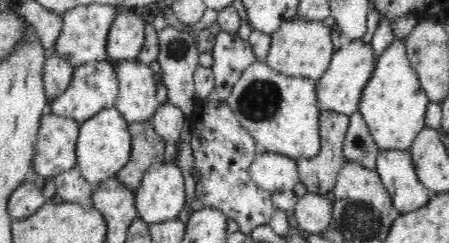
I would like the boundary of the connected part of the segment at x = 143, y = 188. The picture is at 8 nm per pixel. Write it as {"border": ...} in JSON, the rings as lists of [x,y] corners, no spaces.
{"border":[[[173,161],[151,166],[133,192],[138,217],[149,225],[177,218],[185,204],[183,176]]]}

